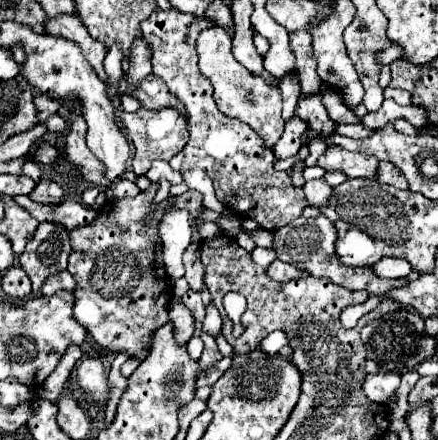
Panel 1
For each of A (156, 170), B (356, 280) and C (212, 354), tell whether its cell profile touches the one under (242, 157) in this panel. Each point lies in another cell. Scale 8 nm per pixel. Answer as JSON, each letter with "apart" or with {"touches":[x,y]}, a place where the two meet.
{"A":{"touches":[173,168]},"B":{"touches":[283,225]},"C":"apart"}

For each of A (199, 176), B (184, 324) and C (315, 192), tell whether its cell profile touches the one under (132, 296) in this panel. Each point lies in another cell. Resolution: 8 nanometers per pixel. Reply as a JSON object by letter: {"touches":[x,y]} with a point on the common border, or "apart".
{"A":{"touches":[200,193]},"B":{"touches":[168,309]},"C":"apart"}

